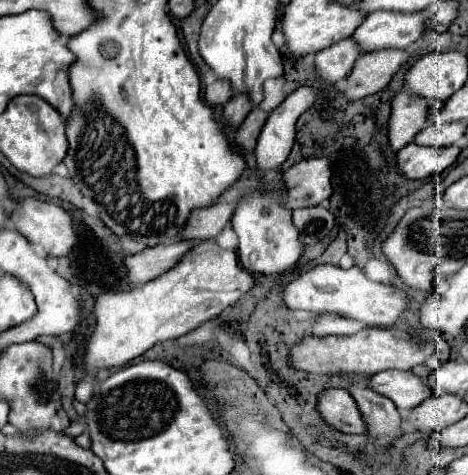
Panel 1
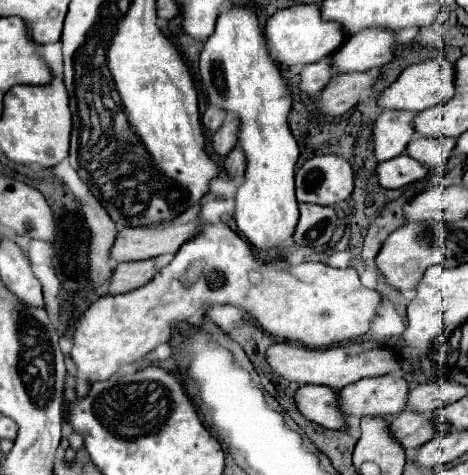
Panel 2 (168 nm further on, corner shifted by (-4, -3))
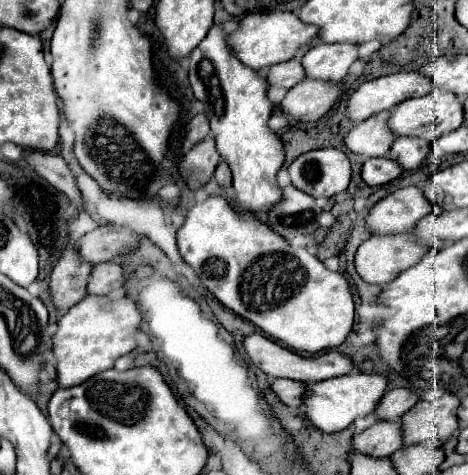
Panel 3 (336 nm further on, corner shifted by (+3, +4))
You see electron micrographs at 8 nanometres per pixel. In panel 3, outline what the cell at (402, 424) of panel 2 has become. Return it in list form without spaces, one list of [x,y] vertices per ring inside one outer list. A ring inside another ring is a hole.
[[[376,422],[368,430],[356,434],[352,438],[352,446],[348,454],[366,454],[374,458],[390,458],[400,448],[400,424],[380,424]]]

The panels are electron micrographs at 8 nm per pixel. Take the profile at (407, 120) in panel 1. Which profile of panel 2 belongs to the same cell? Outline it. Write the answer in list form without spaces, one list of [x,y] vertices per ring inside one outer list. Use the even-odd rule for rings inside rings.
[[[387,109],[375,121],[375,157],[379,161],[393,159],[405,151],[409,141],[415,137],[415,111]]]

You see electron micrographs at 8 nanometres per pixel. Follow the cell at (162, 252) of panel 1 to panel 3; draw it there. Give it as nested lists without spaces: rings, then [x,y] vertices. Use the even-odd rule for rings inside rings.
[[[102,262],[92,268],[90,280],[88,280],[88,294],[94,296],[108,296],[112,290],[122,288],[124,284],[124,266],[116,262]]]

